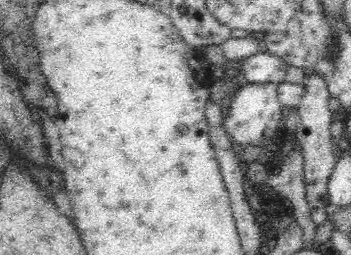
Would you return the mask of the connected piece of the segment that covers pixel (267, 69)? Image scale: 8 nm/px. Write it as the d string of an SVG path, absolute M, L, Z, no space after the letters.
M263 50L244 59L242 70L249 83L282 84L286 80L289 65L280 57Z

